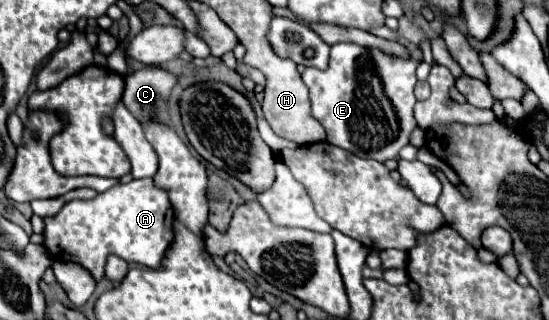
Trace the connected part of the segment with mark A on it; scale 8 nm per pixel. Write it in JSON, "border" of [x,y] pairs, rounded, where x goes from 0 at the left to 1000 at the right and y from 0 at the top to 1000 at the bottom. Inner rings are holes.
{"border":[[[273,553],[270,559],[244,559],[233,578],[215,572],[204,591],[175,609],[164,628],[120,634],[106,672],[87,678],[80,691],[84,697],[80,772],[87,778],[87,791],[98,809],[142,822],[142,828],[157,834],[175,878],[182,878],[189,859],[189,822],[193,822],[197,797],[215,797],[233,822],[244,816],[244,822],[255,822],[266,834],[291,834],[299,784],[313,759],[313,691],[317,691],[317,666],[313,666],[313,641],[306,622],[306,597],[284,591],[284,578]]]}

